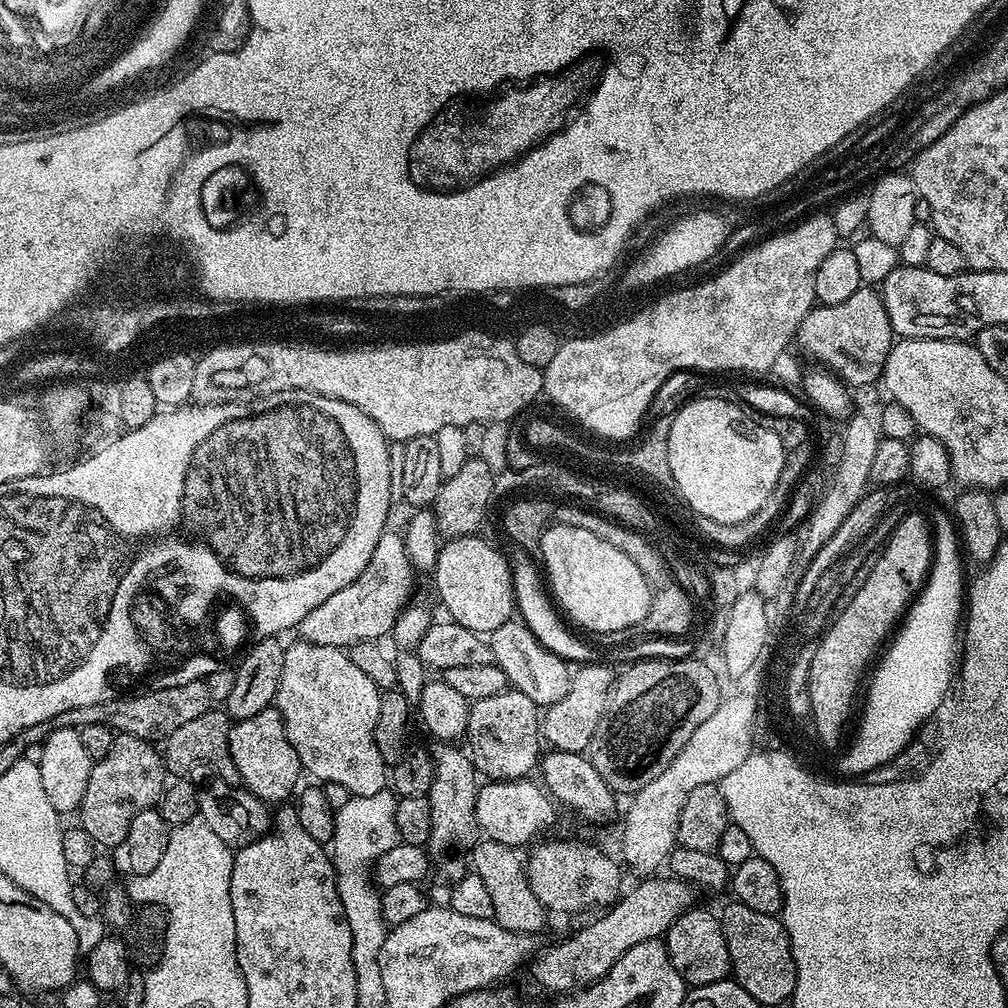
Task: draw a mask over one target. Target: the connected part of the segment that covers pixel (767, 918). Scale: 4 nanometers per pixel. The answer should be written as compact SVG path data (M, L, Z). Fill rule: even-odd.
M731 902L719 913L726 950L732 963L731 975L737 984L762 1006L791 1001L796 985L796 967L792 957L790 938L784 929L783 919L770 914L758 914L750 906Z

